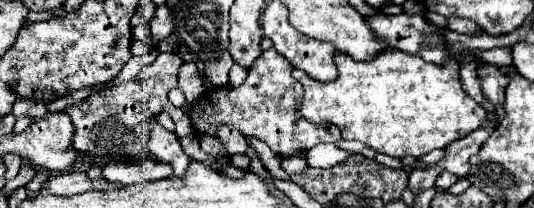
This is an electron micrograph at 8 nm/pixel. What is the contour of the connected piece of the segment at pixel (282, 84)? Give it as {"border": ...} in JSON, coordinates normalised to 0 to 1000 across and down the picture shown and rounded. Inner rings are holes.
{"border":[[[515,236],[493,245],[493,274],[481,284],[451,418],[436,428],[425,409],[380,447],[373,495],[354,543],[361,620],[369,639],[403,649],[406,611],[440,601],[455,649],[481,659],[504,707],[522,707],[519,745],[530,755],[552,745],[556,716],[582,716],[594,688],[631,688],[639,668],[639,630],[627,601],[597,611],[556,543],[567,466],[567,409],[545,370],[545,341],[549,313],[541,313],[541,293]]]}

